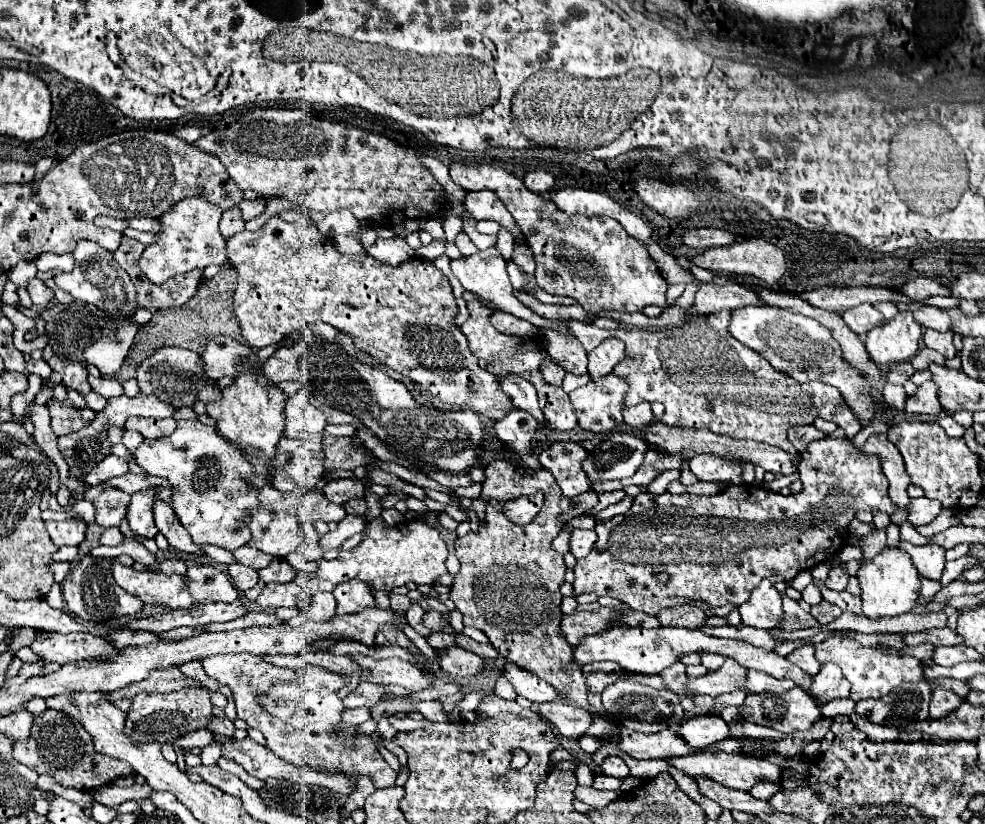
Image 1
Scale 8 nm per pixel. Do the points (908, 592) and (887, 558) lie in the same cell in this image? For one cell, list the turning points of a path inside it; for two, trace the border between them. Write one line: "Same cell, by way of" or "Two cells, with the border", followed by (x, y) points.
Same cell, by way of (905, 592)

